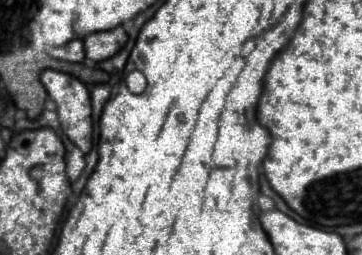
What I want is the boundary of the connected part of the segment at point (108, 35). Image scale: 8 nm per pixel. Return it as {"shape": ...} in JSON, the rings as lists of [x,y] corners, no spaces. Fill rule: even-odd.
{"shape":[[[123,26],[111,28],[111,30],[103,30],[103,32],[93,32],[89,36],[83,38],[85,44],[85,54],[87,58],[101,62],[107,60],[111,56],[115,56],[127,42],[127,32]]]}

